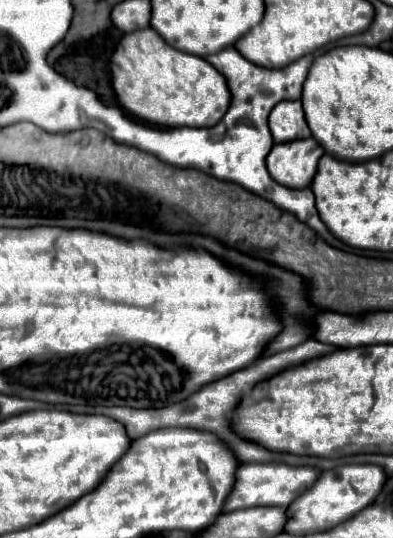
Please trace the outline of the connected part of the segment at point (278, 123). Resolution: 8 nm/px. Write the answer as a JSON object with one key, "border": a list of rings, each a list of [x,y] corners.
{"border":[[[284,100],[276,104],[268,116],[268,126],[274,142],[290,142],[310,136],[300,100]]]}

